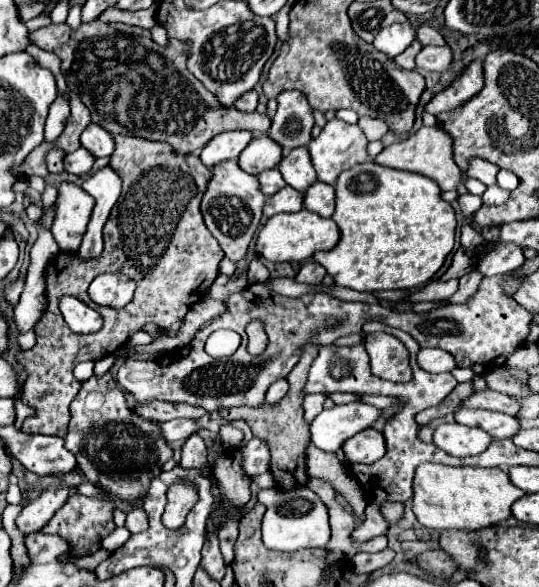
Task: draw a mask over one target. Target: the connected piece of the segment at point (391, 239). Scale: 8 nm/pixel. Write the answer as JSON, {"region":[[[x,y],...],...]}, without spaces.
{"region":[[[369,159],[337,177],[335,203],[337,205],[331,219],[341,229],[341,239],[335,249],[319,251],[313,255],[313,259],[327,269],[337,285],[367,293],[379,289],[413,289],[429,281],[441,269],[445,257],[453,249],[457,227],[455,211],[447,201],[441,199],[439,185],[425,175],[391,169]]]}

